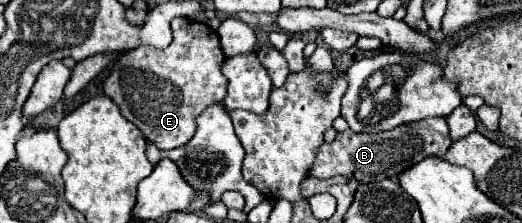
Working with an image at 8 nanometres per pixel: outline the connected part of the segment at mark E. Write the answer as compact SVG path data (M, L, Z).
M174 18L172 22L174 40L166 48L154 48L154 46L140 46L136 50L126 52L116 66L112 68L110 76L104 82L104 92L110 100L114 100L122 112L122 116L136 124L138 130L144 134L148 142L152 142L160 150L172 150L178 146L184 146L192 140L196 130L196 116L210 104L222 102L226 96L226 76L222 74L222 64L226 56L220 48L218 34L208 28L202 22L194 22L188 18Z

